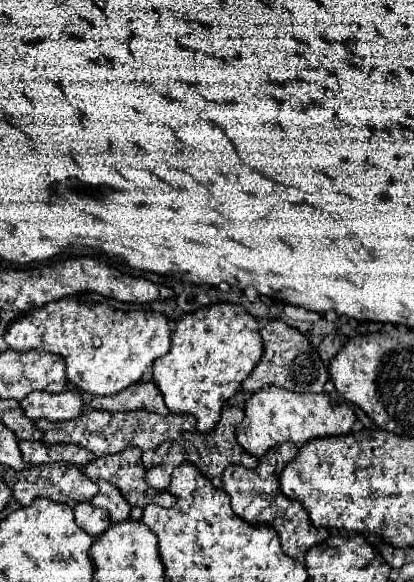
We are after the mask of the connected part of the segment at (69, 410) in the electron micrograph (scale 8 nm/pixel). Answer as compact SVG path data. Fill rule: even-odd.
M66 390L60 394L48 394L48 392L32 392L24 400L20 400L20 408L30 420L46 418L46 420L72 420L76 418L84 404L80 394Z

